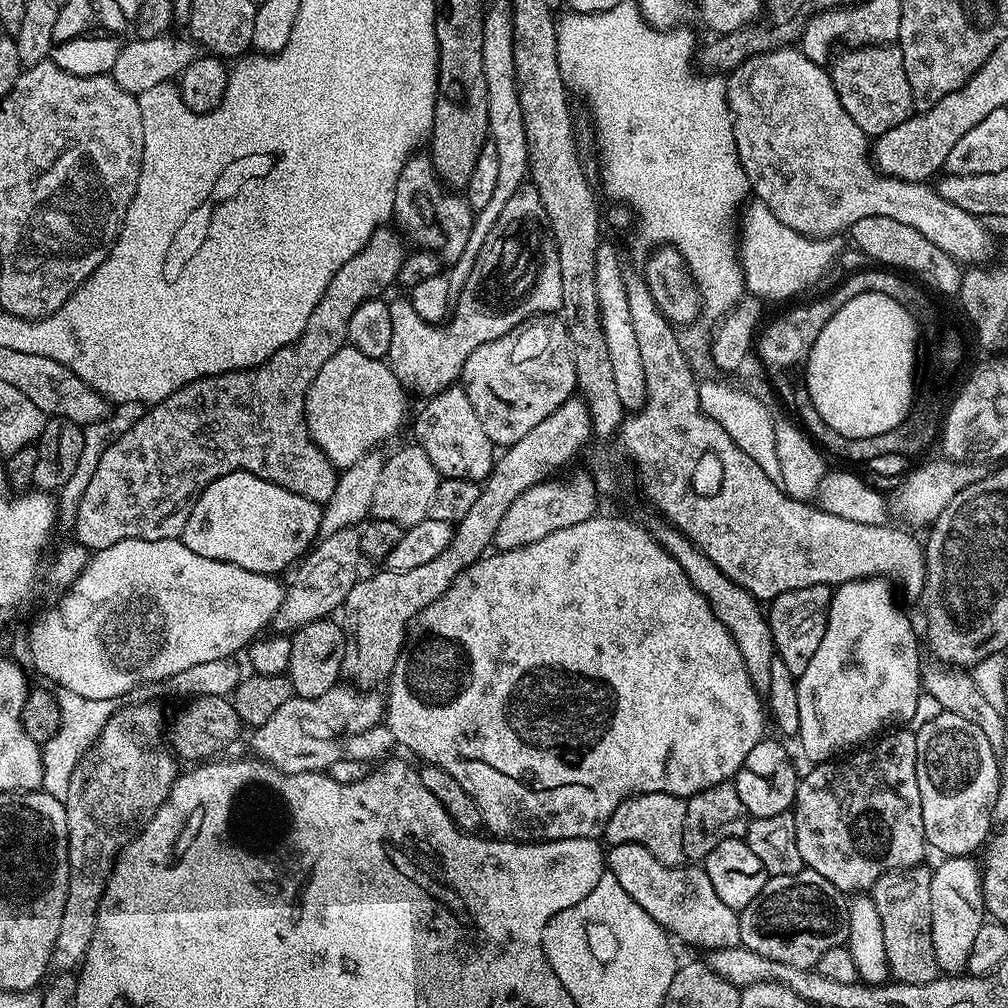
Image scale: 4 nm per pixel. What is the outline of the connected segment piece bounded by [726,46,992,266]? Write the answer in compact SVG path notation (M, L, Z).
M799 47L775 48L773 52L764 52L760 56L749 56L744 63L738 65L727 77L728 85L728 108L732 112L732 125L734 126L734 142L738 150L738 158L746 170L746 178L751 195L757 201L765 203L770 208L771 213L783 223L790 226L802 235L810 237L839 236L847 233L858 222L858 218L870 218L871 216L881 216L882 218L894 218L896 222L903 222L905 226L914 226L922 234L922 238L930 238L938 250L942 250L946 255L964 266L976 266L987 258L992 252L992 240L988 237L988 232L984 229L985 221L981 217L973 216L961 207L947 201L931 183L919 180L910 182L909 180L899 180L893 176L885 176L874 167L870 159L870 137L854 123L854 118L846 114L842 102L838 102L838 94L834 90L829 69L822 64L810 62L806 54L800 51Z

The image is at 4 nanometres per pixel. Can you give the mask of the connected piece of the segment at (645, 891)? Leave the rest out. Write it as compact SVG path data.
M614 844L607 849L606 868L610 875L618 878L622 890L626 890L626 894L630 894L630 898L634 898L634 902L677 941L697 944L703 950L741 947L737 909L726 906L726 902L718 898L703 867L666 866L658 862L646 846Z

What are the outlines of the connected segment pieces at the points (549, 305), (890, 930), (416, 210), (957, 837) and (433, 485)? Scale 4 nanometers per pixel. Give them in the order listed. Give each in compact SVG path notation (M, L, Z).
M521 186L506 202L498 222L494 222L494 230L490 230L490 238L482 246L478 258L474 262L474 270L470 270L470 278L466 278L466 286L460 296L455 297L454 309L450 319L441 324L431 324L414 311L411 299L388 300L390 322L394 326L394 335L390 337L390 350L386 363L394 375L399 378L405 389L414 391L420 398L436 396L442 390L451 388L461 379L466 358L478 346L514 330L522 321L540 313L559 313L562 306L562 270L558 266L558 246L550 226L550 218L542 206L542 198L538 190L531 186Z
M926 866L901 868L887 872L878 878L878 882L870 889L874 906L878 910L878 918L882 918L882 942L886 944L886 962L893 981L901 984L925 984L941 975L941 968L934 958L934 938L930 922L930 882L932 868Z
M420 155L409 156L398 174L398 186L394 186L392 216L397 220L395 223L399 231L409 241L412 239L417 249L435 252L445 265L451 266L456 263L462 250L466 250L474 209L468 204L467 195L445 187L432 165L431 155Z
M945 711L919 728L916 745L918 794L922 798L922 826L927 847L937 848L944 858L972 856L975 848L985 847L994 828L992 807L1000 785L997 749L986 742L986 734L974 722Z
M409 442L405 448L389 455L378 477L378 486L374 489L374 502L371 515L377 520L393 520L405 528L413 528L418 522L428 519L430 501L434 499L434 490L438 490L441 475L436 471L434 462L426 458L419 444Z

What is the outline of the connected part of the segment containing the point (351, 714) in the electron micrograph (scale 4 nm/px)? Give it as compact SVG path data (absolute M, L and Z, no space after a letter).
M347 683L337 684L318 698L302 698L294 694L282 702L281 708L251 733L255 759L273 764L289 776L303 772L324 772L338 762L338 758L346 755L348 743L354 734L370 730L386 716L386 700L381 693L380 696L376 693L379 691L365 690Z

